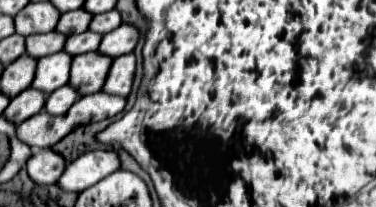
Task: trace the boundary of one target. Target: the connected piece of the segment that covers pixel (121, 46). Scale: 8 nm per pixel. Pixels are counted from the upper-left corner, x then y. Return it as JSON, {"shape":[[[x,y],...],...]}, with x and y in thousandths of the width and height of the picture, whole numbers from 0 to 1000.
{"shape":[[[324,116],[309,145],[277,164],[266,242],[271,242],[271,261],[287,261],[298,280],[324,271],[324,261],[346,261],[362,232],[367,184],[372,184],[367,135],[356,135],[346,116]]]}

